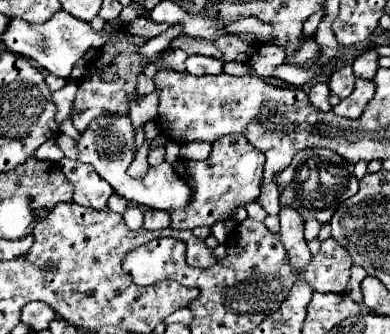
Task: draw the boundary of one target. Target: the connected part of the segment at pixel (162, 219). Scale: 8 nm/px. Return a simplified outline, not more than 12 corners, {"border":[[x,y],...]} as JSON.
{"border":[[146,209],[144,227],[170,227],[168,211]]}

